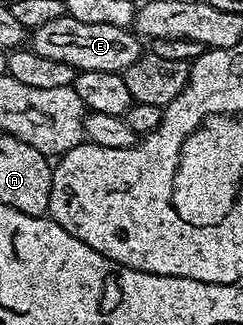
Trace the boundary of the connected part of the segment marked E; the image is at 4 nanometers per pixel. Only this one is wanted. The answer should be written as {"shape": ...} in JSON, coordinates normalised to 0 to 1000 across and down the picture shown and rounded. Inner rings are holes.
{"shape":[[[284,49],[210,62],[202,74],[165,74],[119,108],[115,142],[148,160],[148,172],[198,172],[198,185],[251,185],[280,197],[309,222],[358,215],[362,222],[461,222],[498,228],[502,218],[543,209],[560,185],[576,185],[593,163],[588,120],[535,86],[477,86],[461,74],[346,74]]]}

